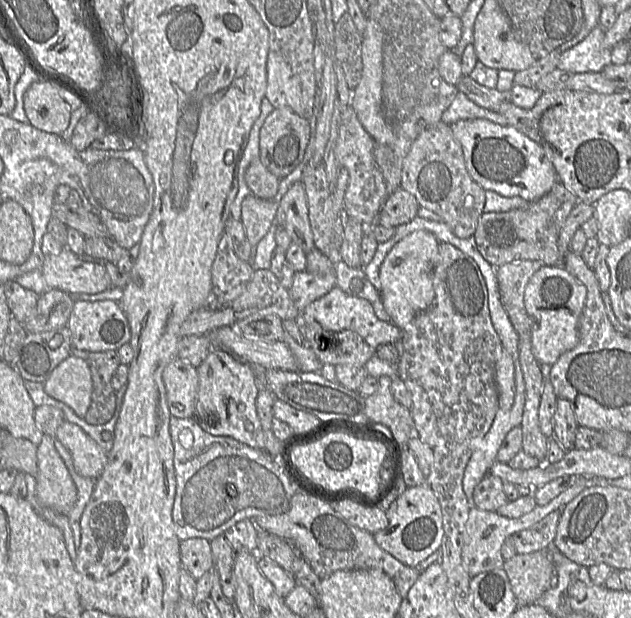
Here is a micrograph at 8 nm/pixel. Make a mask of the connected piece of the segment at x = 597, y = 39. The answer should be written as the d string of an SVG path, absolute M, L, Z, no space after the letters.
M596 26L581 42L561 54L558 68L576 73L601 72L606 65L612 64L605 34L603 27Z

